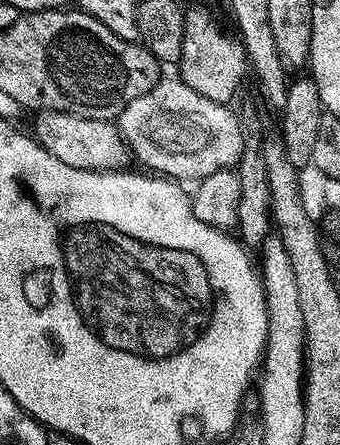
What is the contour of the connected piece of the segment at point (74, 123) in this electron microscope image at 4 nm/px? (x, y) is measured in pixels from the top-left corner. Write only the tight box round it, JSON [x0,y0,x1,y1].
[32,110,131,170]

